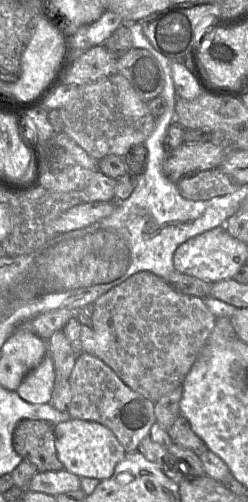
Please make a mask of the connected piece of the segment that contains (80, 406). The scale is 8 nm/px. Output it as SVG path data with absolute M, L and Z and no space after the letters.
M84 352L77 357L69 382L70 419L102 424L114 433L126 453L138 451L140 442L150 436L151 427L156 423L155 403L128 387L101 359Z

